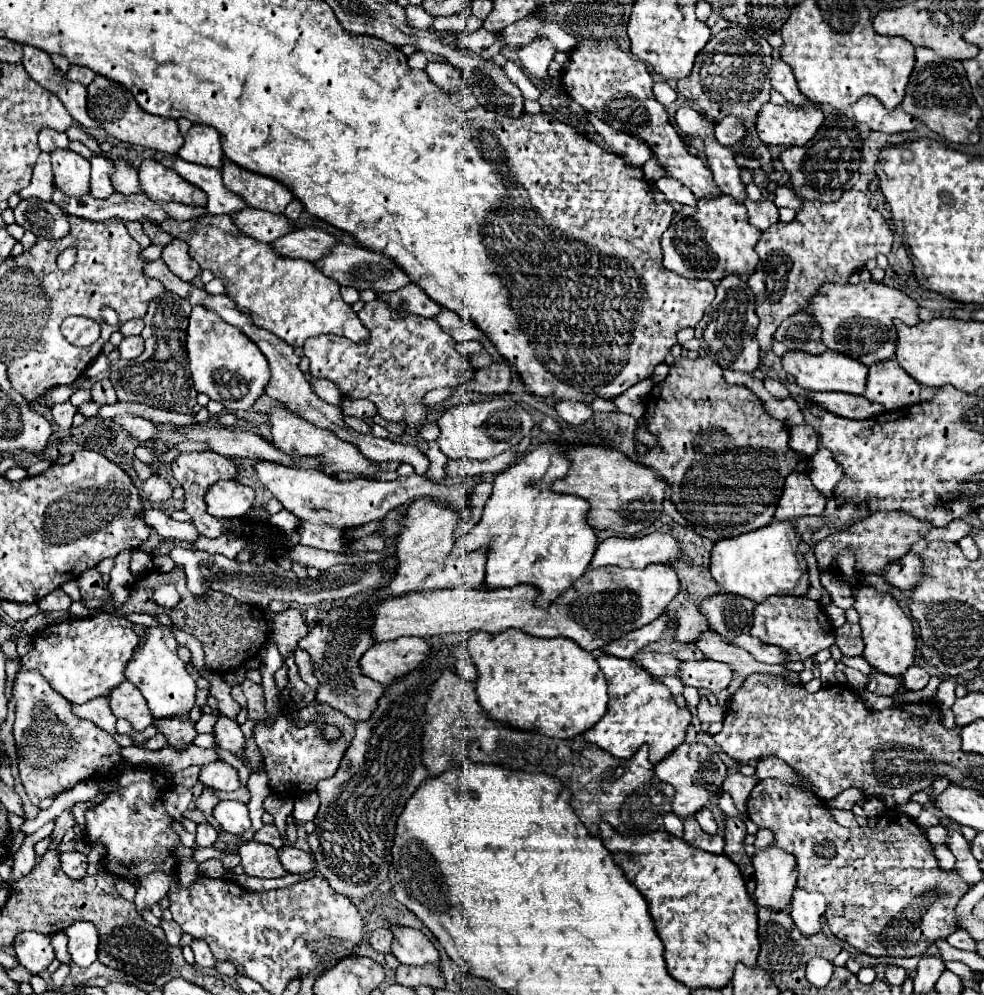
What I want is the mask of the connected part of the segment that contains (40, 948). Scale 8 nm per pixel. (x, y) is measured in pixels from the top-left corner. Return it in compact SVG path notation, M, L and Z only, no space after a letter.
M21 932L15 942L15 956L29 972L39 974L43 972L55 958L51 938L39 932Z

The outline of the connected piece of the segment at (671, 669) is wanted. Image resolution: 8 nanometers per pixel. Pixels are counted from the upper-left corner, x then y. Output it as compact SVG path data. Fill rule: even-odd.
M637 652L633 656L633 660L637 664L641 664L653 676L677 676L677 672L681 670L681 664L683 664L675 656L669 656L669 654L649 654L649 652Z

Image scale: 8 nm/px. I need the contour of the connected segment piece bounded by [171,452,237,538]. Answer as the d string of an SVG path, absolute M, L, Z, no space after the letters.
M191 452L191 454L181 454L175 458L175 462L171 464L173 468L173 476L175 480L183 486L185 490L185 512L193 518L193 526L199 530L199 534L207 536L207 538L217 538L223 535L221 524L225 518L215 518L209 516L207 508L205 508L205 492L209 490L209 486L213 486L217 480L229 480L231 476L235 476L233 472L237 472L235 464L231 458L215 454L215 452Z

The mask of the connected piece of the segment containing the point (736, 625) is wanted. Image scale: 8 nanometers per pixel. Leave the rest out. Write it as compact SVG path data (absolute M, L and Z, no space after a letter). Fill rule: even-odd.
M719 592L701 602L701 610L705 612L713 630L717 630L725 638L733 638L739 634L747 634L753 622L755 602L743 596L733 596Z

